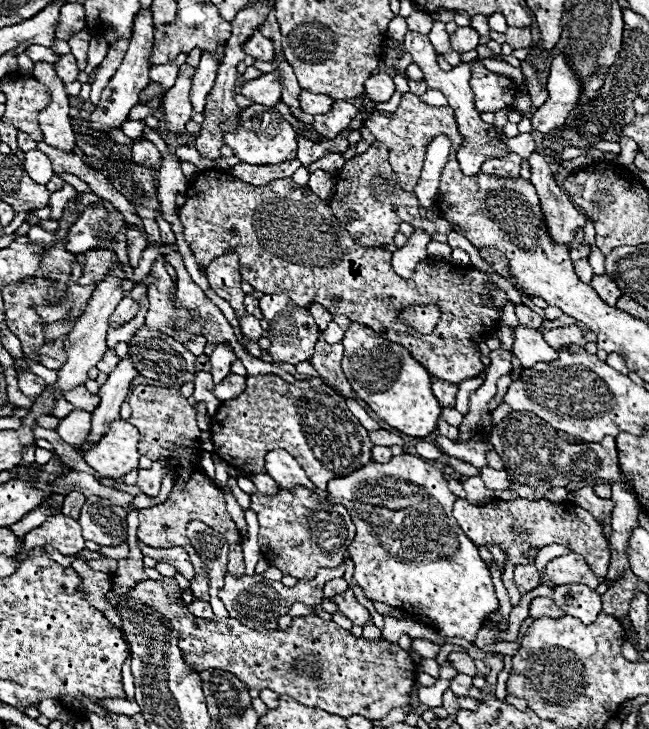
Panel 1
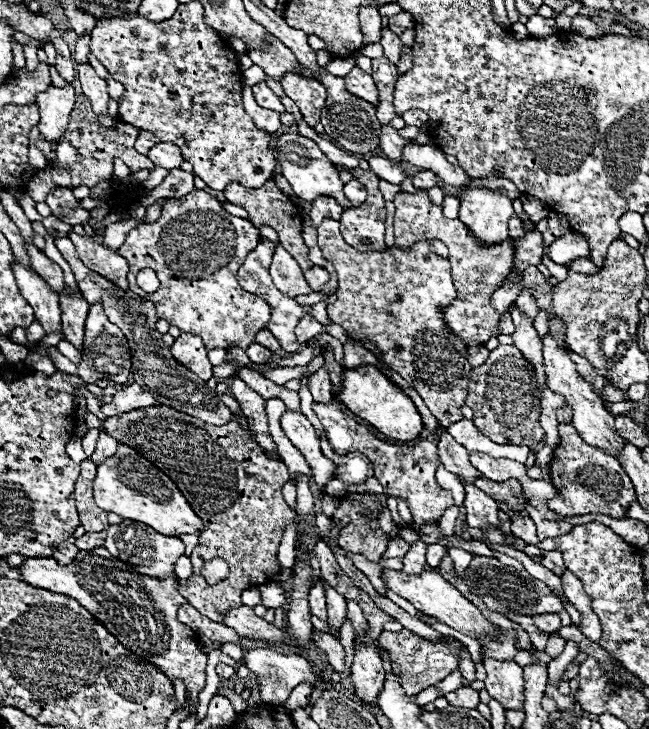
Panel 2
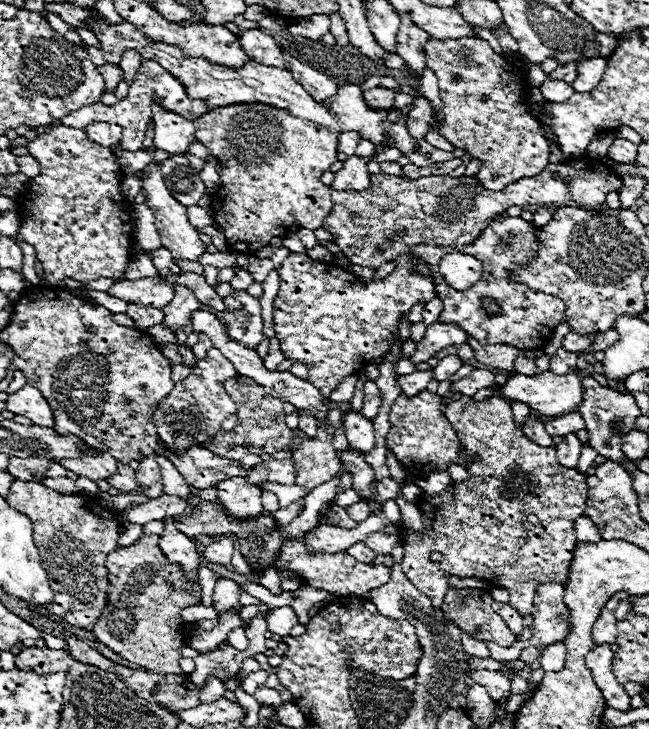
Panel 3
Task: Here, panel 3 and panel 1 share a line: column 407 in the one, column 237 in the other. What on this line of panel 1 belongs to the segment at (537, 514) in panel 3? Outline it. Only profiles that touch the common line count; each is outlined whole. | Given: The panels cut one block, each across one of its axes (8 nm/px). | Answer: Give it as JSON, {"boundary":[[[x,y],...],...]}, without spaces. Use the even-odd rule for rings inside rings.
{"boundary":[[[178,472],[178,478],[174,482],[174,488],[168,496],[166,502],[140,510],[140,526],[138,526],[138,538],[140,542],[144,542],[146,546],[152,548],[172,548],[172,546],[182,546],[188,550],[196,576],[190,582],[190,588],[194,592],[194,598],[198,600],[210,600],[208,596],[208,588],[210,588],[210,576],[208,576],[208,568],[204,564],[204,558],[196,552],[196,548],[190,544],[190,538],[186,536],[186,526],[190,520],[200,520],[206,522],[206,526],[210,526],[212,530],[220,532],[228,544],[230,544],[230,560],[228,560],[228,572],[230,574],[244,574],[244,560],[242,560],[242,536],[240,530],[236,528],[236,524],[232,522],[230,514],[226,512],[224,506],[224,494],[220,492],[220,488],[204,474],[204,472]]]}

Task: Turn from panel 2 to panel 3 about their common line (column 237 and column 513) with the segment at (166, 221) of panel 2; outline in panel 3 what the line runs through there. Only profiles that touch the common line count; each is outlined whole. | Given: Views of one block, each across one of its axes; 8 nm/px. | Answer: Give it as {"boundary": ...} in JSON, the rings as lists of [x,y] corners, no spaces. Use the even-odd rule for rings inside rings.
{"boundary":[[[498,216],[498,218],[490,220],[490,224],[482,232],[482,236],[478,236],[478,240],[474,240],[470,246],[464,246],[458,250],[452,246],[434,247],[426,246],[426,244],[414,246],[412,254],[416,254],[426,264],[430,264],[432,278],[436,284],[436,296],[444,304],[438,320],[446,322],[446,324],[458,324],[464,332],[472,334],[482,346],[506,344],[506,346],[514,346],[518,350],[544,350],[546,344],[552,340],[556,326],[564,320],[566,304],[552,294],[530,290],[526,284],[512,282],[512,278],[510,278],[510,272],[516,272],[522,264],[530,264],[530,260],[534,258],[534,236],[536,234],[538,234],[538,228],[520,216],[516,216],[516,218]],[[450,252],[470,254],[482,262],[480,280],[464,292],[450,288],[440,274],[438,264],[440,264],[442,256],[450,254]],[[482,298],[490,298],[490,300],[498,302],[502,314],[488,316],[482,308]]]}

